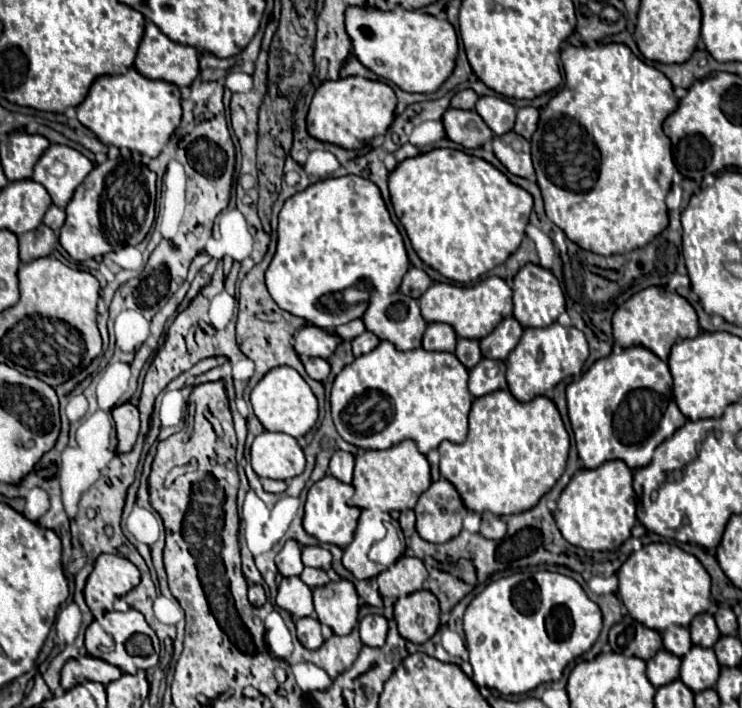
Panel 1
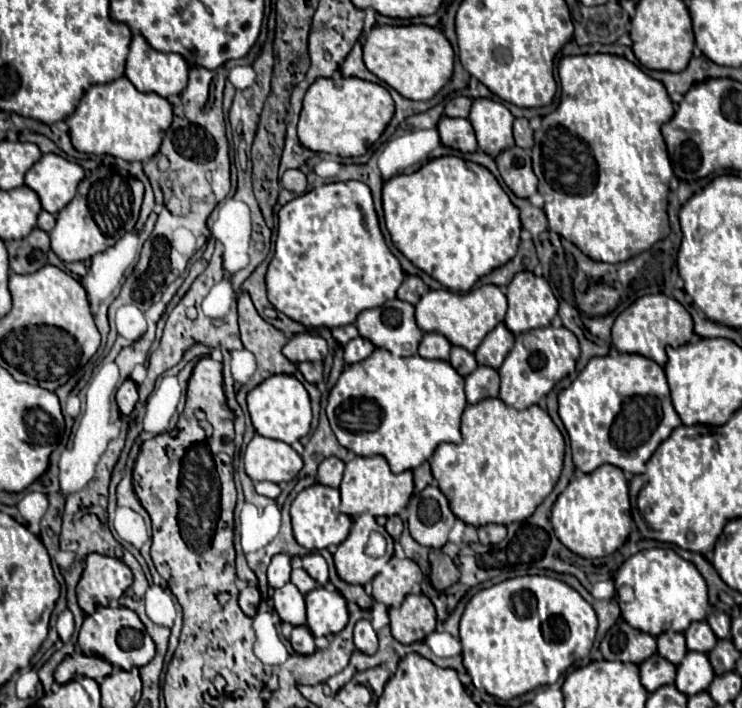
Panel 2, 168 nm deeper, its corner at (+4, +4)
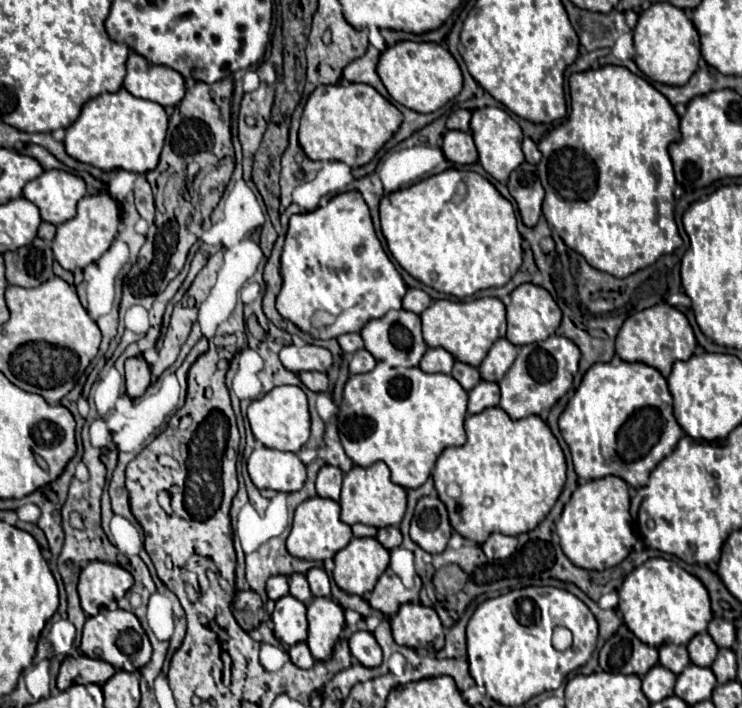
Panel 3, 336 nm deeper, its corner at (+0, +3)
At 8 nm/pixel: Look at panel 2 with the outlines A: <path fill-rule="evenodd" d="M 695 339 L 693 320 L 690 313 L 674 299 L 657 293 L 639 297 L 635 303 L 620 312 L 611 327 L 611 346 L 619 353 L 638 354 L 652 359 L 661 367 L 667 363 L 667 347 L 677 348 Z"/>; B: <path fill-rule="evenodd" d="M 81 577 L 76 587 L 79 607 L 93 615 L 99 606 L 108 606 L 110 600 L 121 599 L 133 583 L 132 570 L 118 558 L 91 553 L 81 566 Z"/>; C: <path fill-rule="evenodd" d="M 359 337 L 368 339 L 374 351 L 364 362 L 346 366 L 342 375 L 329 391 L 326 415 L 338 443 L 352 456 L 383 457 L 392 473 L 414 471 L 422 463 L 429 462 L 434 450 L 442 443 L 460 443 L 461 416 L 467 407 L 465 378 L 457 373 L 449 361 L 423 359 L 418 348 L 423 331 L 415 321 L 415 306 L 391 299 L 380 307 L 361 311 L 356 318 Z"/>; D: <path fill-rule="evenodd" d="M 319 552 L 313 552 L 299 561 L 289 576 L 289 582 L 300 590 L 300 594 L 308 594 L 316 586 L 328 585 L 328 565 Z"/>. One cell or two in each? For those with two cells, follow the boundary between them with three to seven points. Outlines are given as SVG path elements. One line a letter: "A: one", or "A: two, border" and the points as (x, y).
A: one
B: one
C: two, border (375, 348), (383, 348), (396, 356), (412, 356), (417, 354)
D: two, border (298, 564), (307, 574), (317, 585)

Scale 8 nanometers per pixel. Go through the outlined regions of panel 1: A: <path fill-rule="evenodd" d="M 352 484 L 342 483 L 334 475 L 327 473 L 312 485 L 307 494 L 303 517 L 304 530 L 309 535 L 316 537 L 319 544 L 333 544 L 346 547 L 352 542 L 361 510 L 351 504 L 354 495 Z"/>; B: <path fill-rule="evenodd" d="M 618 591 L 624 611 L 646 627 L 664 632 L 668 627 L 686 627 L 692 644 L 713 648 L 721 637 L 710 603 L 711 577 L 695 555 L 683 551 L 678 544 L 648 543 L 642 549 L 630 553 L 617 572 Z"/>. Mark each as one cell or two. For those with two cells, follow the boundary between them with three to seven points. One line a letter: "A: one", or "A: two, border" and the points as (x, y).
A: one
B: two, border (710, 611), (701, 611), (696, 614), (689, 622), (688, 627)

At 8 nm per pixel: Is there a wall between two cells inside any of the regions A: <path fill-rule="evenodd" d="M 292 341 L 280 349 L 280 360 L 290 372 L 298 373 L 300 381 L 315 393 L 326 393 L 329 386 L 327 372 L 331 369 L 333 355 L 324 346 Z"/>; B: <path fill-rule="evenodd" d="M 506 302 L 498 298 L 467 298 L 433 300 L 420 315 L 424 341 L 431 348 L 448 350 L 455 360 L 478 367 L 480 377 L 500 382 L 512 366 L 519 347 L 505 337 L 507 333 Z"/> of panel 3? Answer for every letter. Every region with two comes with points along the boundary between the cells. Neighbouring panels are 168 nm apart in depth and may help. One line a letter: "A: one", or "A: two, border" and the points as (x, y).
A: two, border (298, 373), (305, 370), (323, 371), (325, 373)
B: two, border (504, 337), (500, 336), (490, 346), (479, 366)

